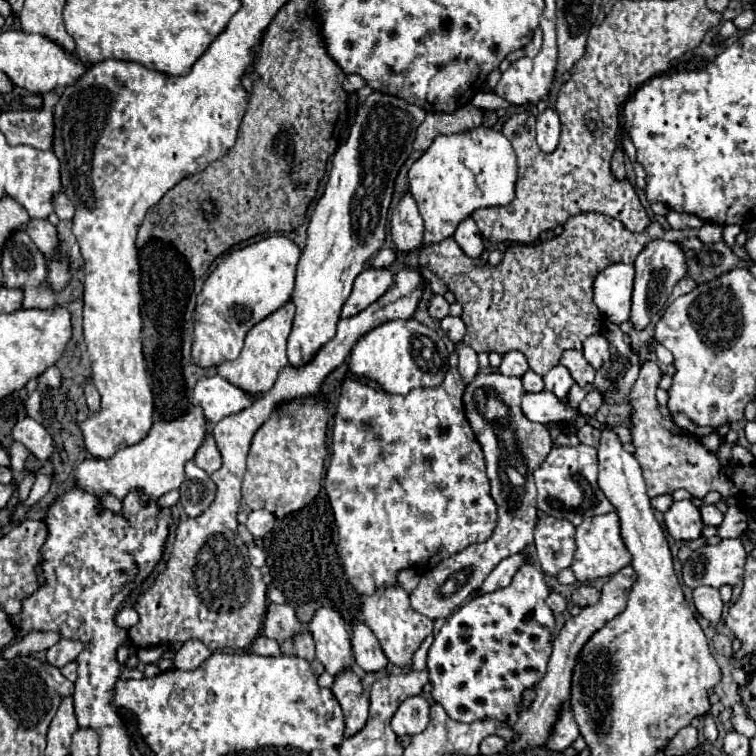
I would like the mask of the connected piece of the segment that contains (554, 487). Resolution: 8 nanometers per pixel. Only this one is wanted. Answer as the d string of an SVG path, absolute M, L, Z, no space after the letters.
M590 445L576 447L552 447L550 455L540 467L534 469L534 481L538 489L538 509L556 519L568 519L574 527L586 517L604 515L614 511L612 503L598 487L598 451Z

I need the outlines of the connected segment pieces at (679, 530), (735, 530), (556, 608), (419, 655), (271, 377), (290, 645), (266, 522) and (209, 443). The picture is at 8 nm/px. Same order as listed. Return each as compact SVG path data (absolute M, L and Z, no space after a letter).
M674 501L672 507L664 513L664 525L678 541L698 539L702 531L700 511L692 505L692 501Z
M734 499L728 501L728 511L724 515L724 521L722 525L718 527L718 537L720 539L726 539L726 537L740 537L744 533L744 529L748 527L748 521L746 521L746 513L738 507L738 503Z
M550 593L550 597L546 599L546 603L548 603L548 607L552 609L552 613L554 613L554 615L564 613L564 611L566 611L566 607L568 607L566 597L562 597L560 593Z
M430 634L426 638L426 641L420 645L420 649L412 655L412 665L414 665L414 669L424 669L424 667L426 667L426 655L428 655L428 649L430 649L433 641L434 634Z
M288 301L280 311L268 315L264 321L260 321L258 325L254 325L244 341L242 353L238 355L238 359L234 361L226 361L222 365L216 367L218 375L224 377L226 381L230 381L232 385L240 387L242 391L246 391L250 395L250 399L258 399L260 395L264 395L266 391L272 389L278 371L288 365L288 355L286 355L286 343L288 343L288 335L292 331L292 321L294 321L294 303Z
M298 633L294 637L290 637L288 641L282 643L282 653L284 655L292 655L292 657L302 657L310 663L310 667L314 669L316 675L322 675L324 673L324 665L316 659L316 653L314 653L314 641L312 641L312 635L310 633Z
M260 509L260 511L252 511L252 513L250 513L250 517L248 517L248 521L246 521L246 527L248 527L248 531L250 531L254 537L262 539L264 535L268 535L268 533L272 531L274 523L276 523L274 515L272 515L270 511Z
M208 433L208 437L204 439L202 447L196 451L194 463L196 463L200 469L204 469L206 473L212 473L212 471L220 469L220 453L218 453L216 443L214 443L214 439L212 439L210 433Z

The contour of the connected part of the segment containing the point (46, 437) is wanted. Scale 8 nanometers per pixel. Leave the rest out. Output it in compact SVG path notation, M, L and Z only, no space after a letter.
M26 417L14 425L12 439L26 445L40 463L48 463L50 457L56 453L52 435L40 423L36 423L32 417Z

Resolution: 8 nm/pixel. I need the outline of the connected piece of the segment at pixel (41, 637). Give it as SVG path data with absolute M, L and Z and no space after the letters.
M30 631L24 637L18 637L16 643L4 649L4 657L12 659L18 655L32 655L38 651L48 651L52 645L56 645L62 637L54 631Z

